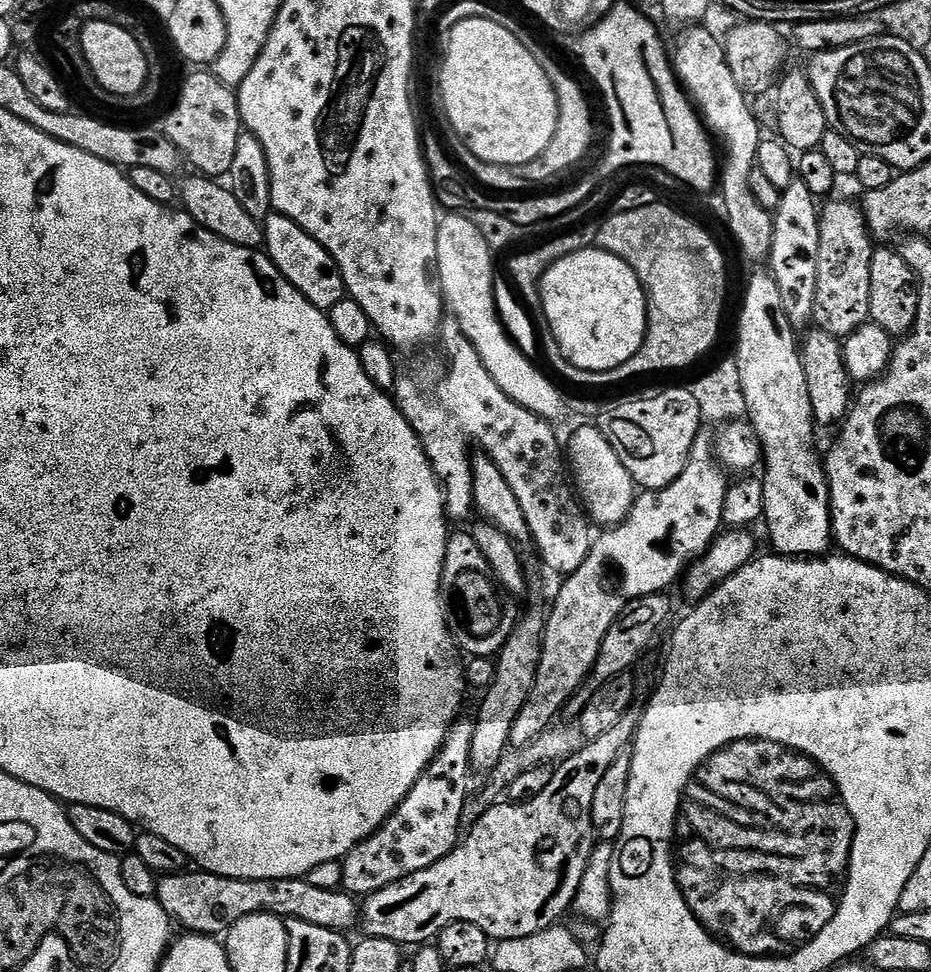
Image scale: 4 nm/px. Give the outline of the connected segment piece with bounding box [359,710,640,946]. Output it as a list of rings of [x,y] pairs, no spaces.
[[[629,710],[622,718],[622,722],[618,722],[618,726],[614,726],[614,730],[610,730],[610,734],[602,734],[599,738],[587,741],[584,747],[579,748],[570,758],[566,758],[555,765],[552,777],[550,778],[550,786],[546,786],[546,790],[542,790],[542,794],[538,794],[533,800],[505,802],[494,806],[490,810],[486,810],[486,814],[482,814],[482,818],[478,818],[478,822],[473,828],[467,829],[466,835],[457,844],[456,849],[446,858],[434,862],[434,866],[430,866],[418,874],[402,878],[390,886],[380,888],[377,892],[371,893],[367,897],[369,900],[363,901],[360,910],[359,923],[362,925],[362,928],[364,924],[363,935],[365,937],[377,936],[378,938],[386,938],[390,942],[401,946],[407,946],[407,944],[424,946],[429,942],[435,941],[439,933],[453,923],[472,923],[474,926],[480,927],[487,934],[489,941],[492,942],[526,938],[527,935],[538,934],[539,931],[544,931],[552,925],[559,925],[564,920],[562,919],[563,916],[569,915],[574,898],[578,894],[578,886],[582,882],[582,874],[586,874],[588,856],[594,847],[592,823],[590,822],[590,806],[594,803],[594,794],[602,777],[605,776],[606,770],[610,770],[610,766],[614,763],[614,758],[618,758],[618,754],[622,754],[622,750],[629,747],[632,741],[636,739],[636,727],[639,725],[640,712]]]

